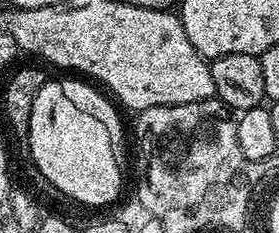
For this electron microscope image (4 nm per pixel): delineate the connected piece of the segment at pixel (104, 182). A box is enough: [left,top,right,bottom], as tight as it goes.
[26,76,120,206]

